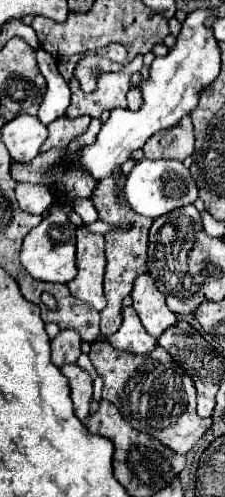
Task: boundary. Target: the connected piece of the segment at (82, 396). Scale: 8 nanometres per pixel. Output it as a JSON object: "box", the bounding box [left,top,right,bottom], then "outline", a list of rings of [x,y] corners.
{"box":[60,365,92,419],"outline":[[[64,365],[60,371],[70,383],[76,417],[86,419],[90,411],[90,401],[92,401],[92,377],[78,365]]]}

